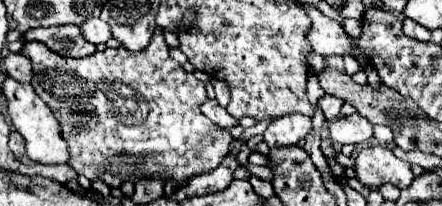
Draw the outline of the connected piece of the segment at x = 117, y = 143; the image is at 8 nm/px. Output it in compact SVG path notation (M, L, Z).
M158 26L150 44L140 52L106 48L104 52L78 60L64 58L40 42L26 42L20 50L20 54L30 58L34 66L32 88L56 114L64 128L64 140L78 140L68 142L72 154L68 164L76 170L76 174L82 174L88 180L104 180L112 188L118 188L122 182L138 182L144 178L158 178L164 182L174 180L178 186L184 186L192 176L218 168L222 158L228 154L232 142L230 132L212 126L212 122L208 122L208 118L200 112L200 106L208 100L204 82L186 72L170 56L170 46L166 44L162 32L164 30Z

